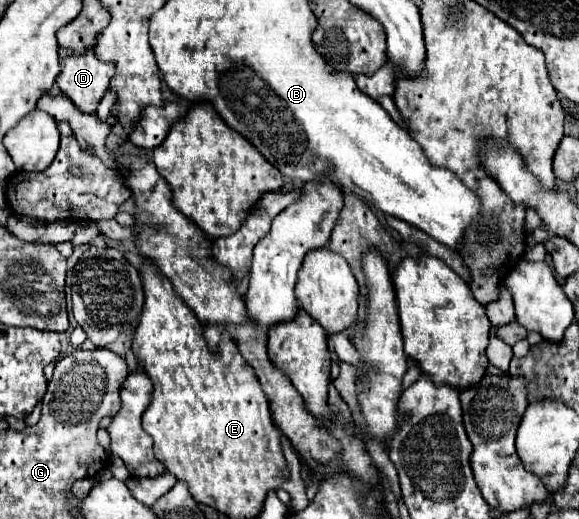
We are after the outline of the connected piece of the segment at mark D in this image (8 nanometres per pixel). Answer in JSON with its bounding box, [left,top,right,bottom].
[58,48,114,114]

